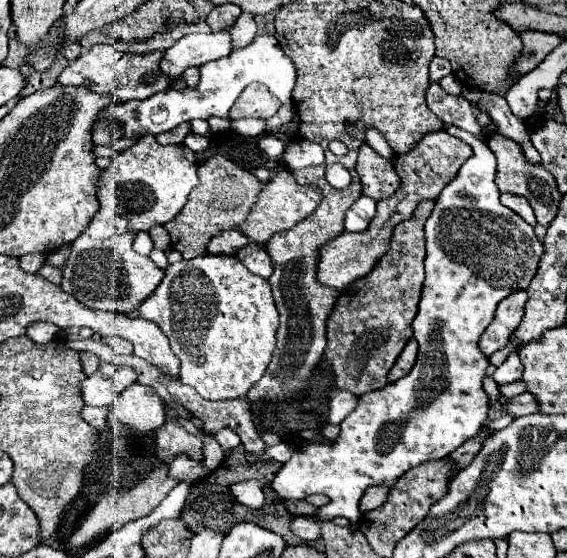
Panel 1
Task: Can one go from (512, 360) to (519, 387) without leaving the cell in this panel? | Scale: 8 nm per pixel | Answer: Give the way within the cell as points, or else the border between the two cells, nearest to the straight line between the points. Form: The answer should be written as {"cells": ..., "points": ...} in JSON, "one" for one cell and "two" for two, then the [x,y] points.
{"cells":"two","points":[[499,386],[506,385],[507,383],[514,383],[521,380]]}

